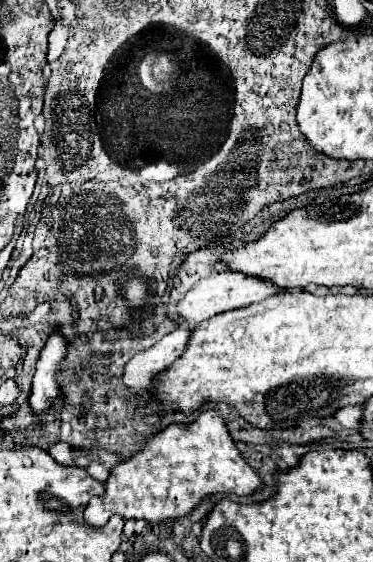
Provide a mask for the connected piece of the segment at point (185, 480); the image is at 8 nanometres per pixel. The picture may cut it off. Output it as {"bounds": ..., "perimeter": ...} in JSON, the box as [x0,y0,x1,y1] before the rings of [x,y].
{"bounds":[85,410,263,528],"perimeter":[[[207,410],[193,424],[171,424],[139,454],[115,466],[105,484],[105,496],[91,498],[85,508],[85,522],[99,528],[105,526],[113,514],[119,514],[123,520],[165,522],[191,514],[191,510],[211,494],[249,496],[259,488],[263,488],[263,480],[257,470],[243,460],[223,416]]]}

